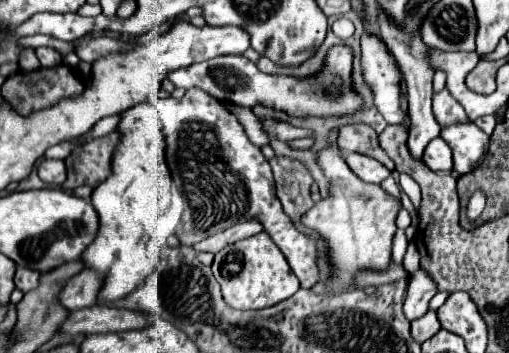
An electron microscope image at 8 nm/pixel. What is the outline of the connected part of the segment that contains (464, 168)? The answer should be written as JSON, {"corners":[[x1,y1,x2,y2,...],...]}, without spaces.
{"corners":[[473,122,447,126,443,128,441,136,453,150,453,170,457,174,463,176,483,162,489,146,489,136]]}

